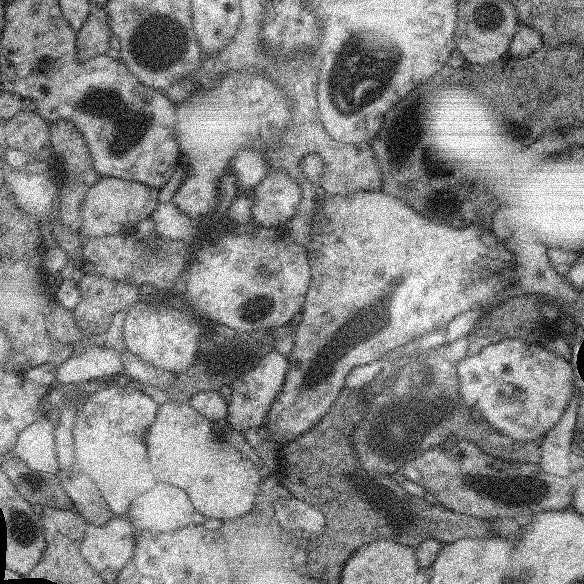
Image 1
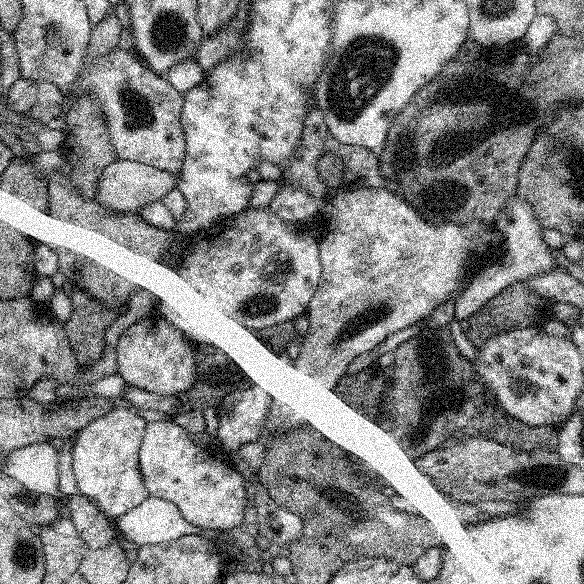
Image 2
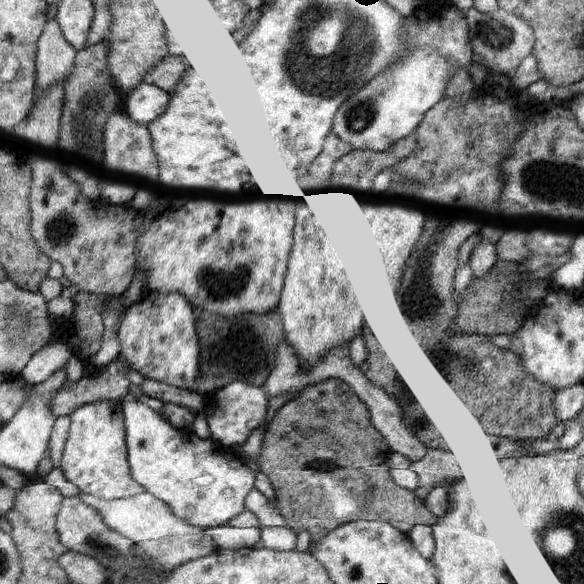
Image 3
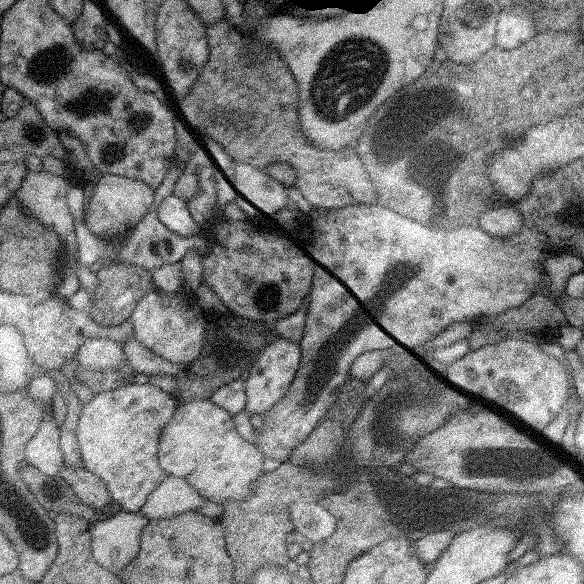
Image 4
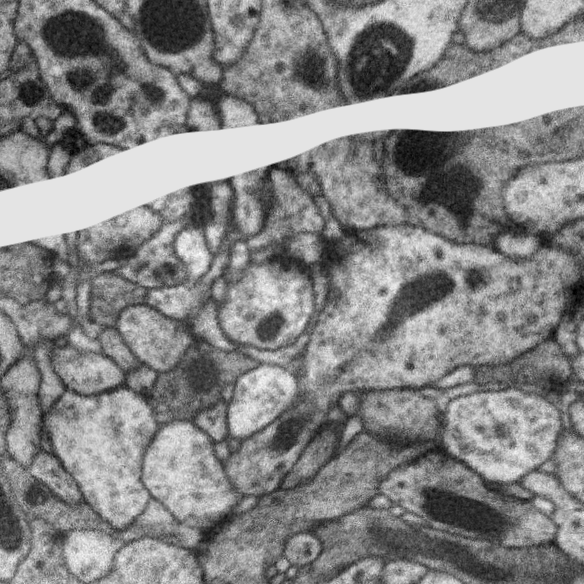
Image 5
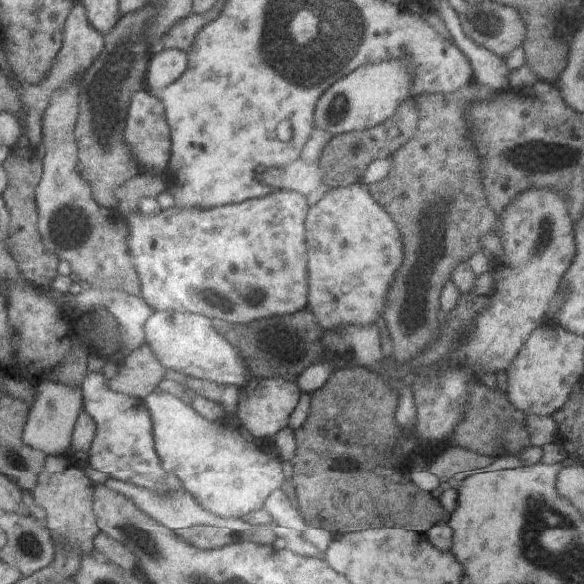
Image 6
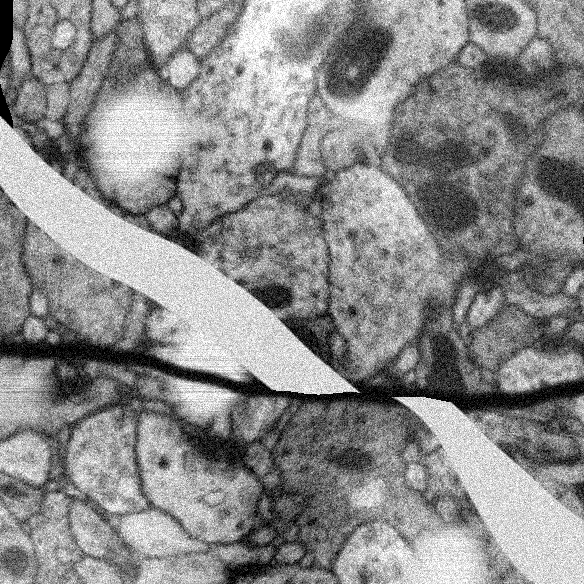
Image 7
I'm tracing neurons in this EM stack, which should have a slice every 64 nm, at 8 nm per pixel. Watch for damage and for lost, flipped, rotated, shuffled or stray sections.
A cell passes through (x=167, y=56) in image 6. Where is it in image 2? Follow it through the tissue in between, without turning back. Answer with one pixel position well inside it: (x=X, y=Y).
(x=186, y=75)

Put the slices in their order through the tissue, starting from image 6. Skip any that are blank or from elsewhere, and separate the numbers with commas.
6, 3, 7, 2, 1, 4, 5

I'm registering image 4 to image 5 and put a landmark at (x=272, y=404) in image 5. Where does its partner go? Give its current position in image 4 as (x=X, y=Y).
(x=286, y=375)

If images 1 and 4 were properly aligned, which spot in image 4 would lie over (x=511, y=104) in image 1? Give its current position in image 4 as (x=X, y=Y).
(x=497, y=105)

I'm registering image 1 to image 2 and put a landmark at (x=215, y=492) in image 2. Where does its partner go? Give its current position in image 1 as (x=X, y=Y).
(x=229, y=481)

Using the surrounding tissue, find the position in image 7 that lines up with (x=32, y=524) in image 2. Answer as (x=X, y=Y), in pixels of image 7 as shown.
(x=21, y=522)

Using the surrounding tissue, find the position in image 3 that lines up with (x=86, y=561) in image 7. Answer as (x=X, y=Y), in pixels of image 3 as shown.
(x=67, y=555)

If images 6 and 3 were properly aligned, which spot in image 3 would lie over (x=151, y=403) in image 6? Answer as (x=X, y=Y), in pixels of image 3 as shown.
(x=126, y=410)

